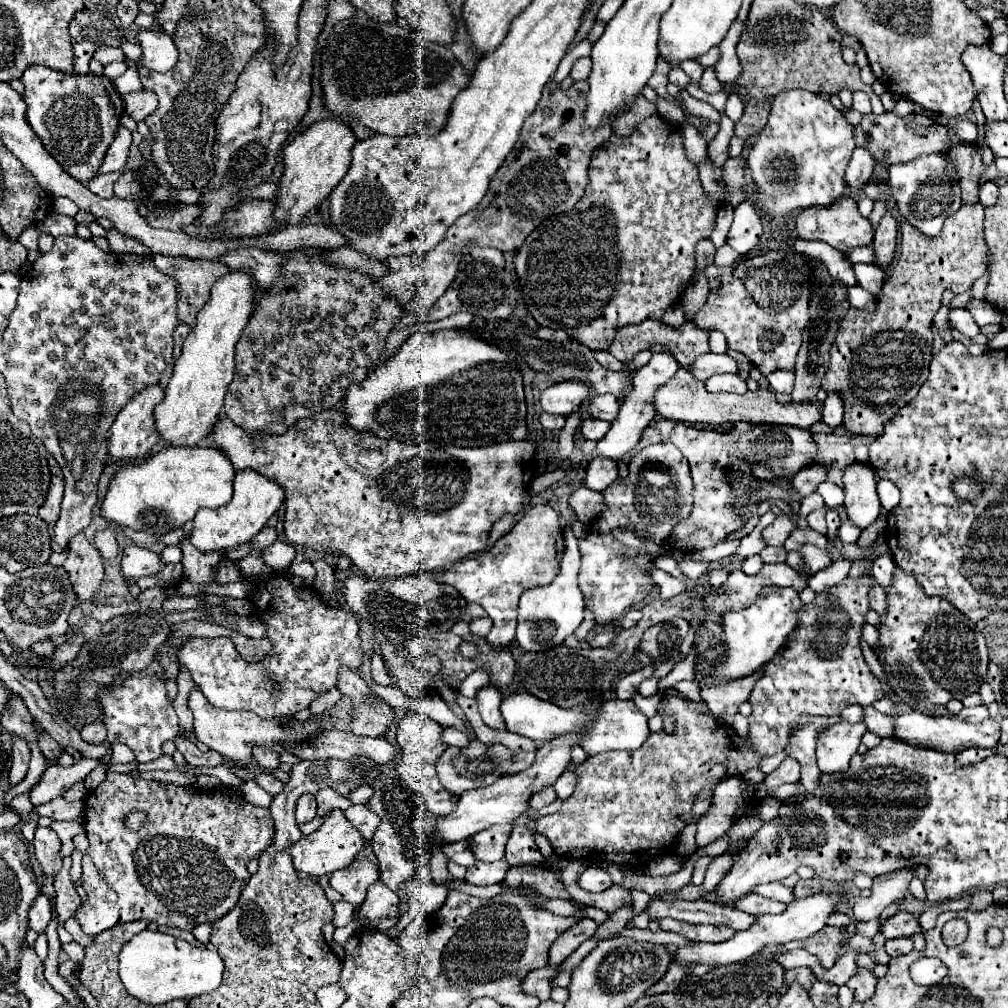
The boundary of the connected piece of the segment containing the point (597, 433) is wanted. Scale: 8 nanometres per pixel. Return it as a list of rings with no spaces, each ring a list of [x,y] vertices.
[[[588,417],[588,419],[584,419],[580,431],[582,431],[582,435],[584,435],[586,439],[600,441],[600,439],[608,433],[608,429],[610,429],[610,423],[608,423],[608,421],[600,421],[600,419]]]

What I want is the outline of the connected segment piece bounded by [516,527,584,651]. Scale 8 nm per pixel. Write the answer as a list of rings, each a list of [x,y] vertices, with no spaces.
[[[564,527],[564,555],[560,561],[558,575],[554,577],[550,585],[532,587],[524,591],[524,595],[520,597],[516,641],[524,651],[546,651],[546,649],[558,647],[582,623],[584,597],[582,597],[582,591],[578,589],[578,567],[580,567],[578,539],[568,527]]]

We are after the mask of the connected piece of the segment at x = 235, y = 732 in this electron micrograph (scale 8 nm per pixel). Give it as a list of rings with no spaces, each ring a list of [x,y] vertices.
[[[192,691],[188,697],[188,709],[194,715],[194,733],[196,739],[202,741],[206,747],[218,751],[222,757],[232,761],[234,765],[250,765],[252,759],[252,745],[254,743],[268,743],[268,747],[276,747],[278,741],[308,741],[318,731],[322,731],[322,725],[318,719],[306,719],[296,721],[292,717],[288,719],[260,719],[258,715],[252,715],[252,711],[226,711],[220,707],[214,707],[204,699],[202,691]]]

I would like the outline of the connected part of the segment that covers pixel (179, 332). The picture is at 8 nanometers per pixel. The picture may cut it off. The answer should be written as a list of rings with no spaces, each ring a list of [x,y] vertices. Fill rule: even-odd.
[[[178,325],[178,327],[176,327],[176,331],[174,331],[174,359],[180,357],[182,343],[184,343],[184,339],[188,337],[190,331],[192,331],[192,327],[188,327],[188,325]]]

